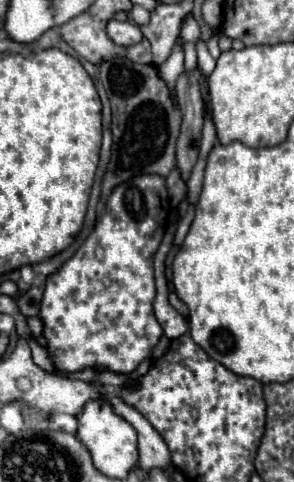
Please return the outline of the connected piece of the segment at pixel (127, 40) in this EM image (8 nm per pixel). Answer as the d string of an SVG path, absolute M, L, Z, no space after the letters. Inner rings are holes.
M110 20L106 26L108 38L118 44L118 46L132 46L136 42L142 40L142 30L140 26L134 26L132 22L118 22L118 20Z

